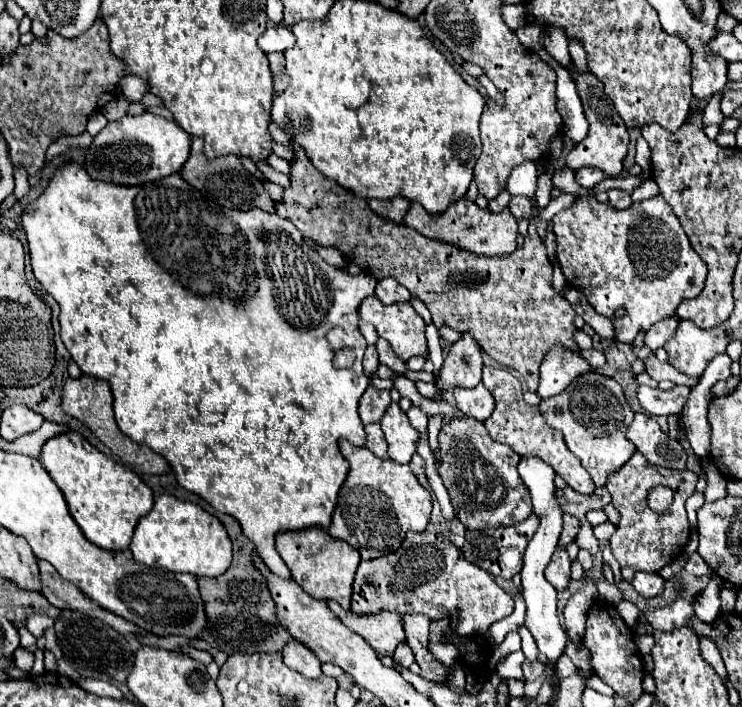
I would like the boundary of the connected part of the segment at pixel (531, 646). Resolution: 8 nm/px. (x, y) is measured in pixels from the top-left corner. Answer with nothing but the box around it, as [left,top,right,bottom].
[519,627,539,661]

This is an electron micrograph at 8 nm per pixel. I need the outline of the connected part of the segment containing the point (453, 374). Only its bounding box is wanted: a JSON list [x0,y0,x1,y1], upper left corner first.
[435,335,483,391]

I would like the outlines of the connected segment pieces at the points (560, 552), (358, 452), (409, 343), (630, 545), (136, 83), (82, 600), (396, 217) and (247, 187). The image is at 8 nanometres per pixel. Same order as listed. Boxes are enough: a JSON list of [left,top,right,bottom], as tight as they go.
[[545,547,571,591],[329,439,431,561],[359,295,429,361],[607,453,697,581],[117,75,147,103],[39,561,145,635],[369,199,411,223],[179,137,275,213]]

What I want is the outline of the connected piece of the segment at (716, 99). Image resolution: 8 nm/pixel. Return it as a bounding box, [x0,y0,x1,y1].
[703,93,723,125]

